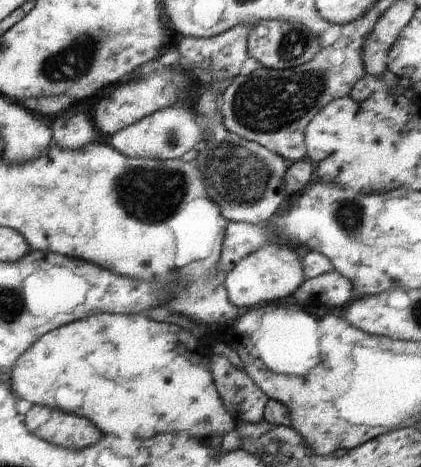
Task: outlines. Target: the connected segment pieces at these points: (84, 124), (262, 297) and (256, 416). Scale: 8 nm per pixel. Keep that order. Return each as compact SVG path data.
M66 111L59 114L52 124L51 131L52 142L66 150L78 150L102 139L94 121L82 111L78 114L69 114Z
M270 240L262 248L240 260L236 266L232 266L232 270L226 272L223 285L227 290L229 301L243 311L288 298L305 280L306 274L302 270L295 248L286 243L278 244Z
M214 355L210 359L210 374L224 408L236 424L262 422L263 410L270 398L245 370L236 368L224 355Z

